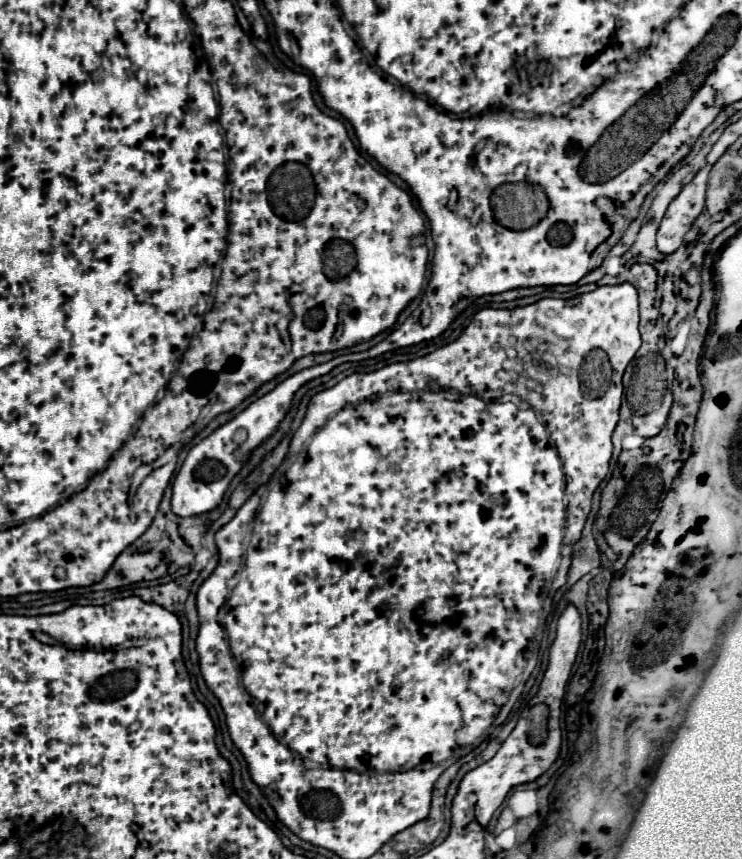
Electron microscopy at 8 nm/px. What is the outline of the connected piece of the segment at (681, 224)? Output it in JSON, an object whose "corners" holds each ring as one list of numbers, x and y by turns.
{"corners":[[707,168,699,170,697,176,681,190,681,194,669,204,667,214,663,216,661,228,657,232,657,248,663,254,675,252,685,232,691,228,693,220,701,214,705,206,705,184,707,184]]}

